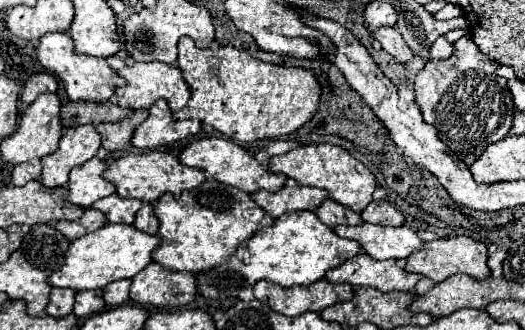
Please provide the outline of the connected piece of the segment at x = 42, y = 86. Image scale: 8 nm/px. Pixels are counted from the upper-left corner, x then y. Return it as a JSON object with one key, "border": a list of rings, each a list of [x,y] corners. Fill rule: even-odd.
{"border":[[[45,72],[43,74],[33,74],[23,86],[21,102],[29,104],[29,102],[33,102],[33,98],[37,98],[43,92],[57,92],[57,86],[59,84],[51,74],[45,74]]]}

